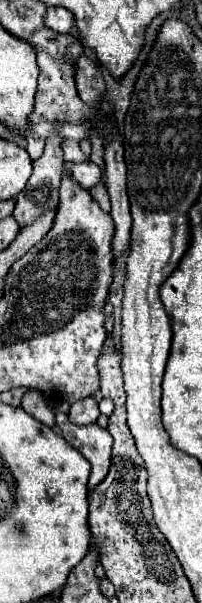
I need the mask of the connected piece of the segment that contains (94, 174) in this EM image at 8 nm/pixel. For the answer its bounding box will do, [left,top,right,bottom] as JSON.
[65,161,103,189]

